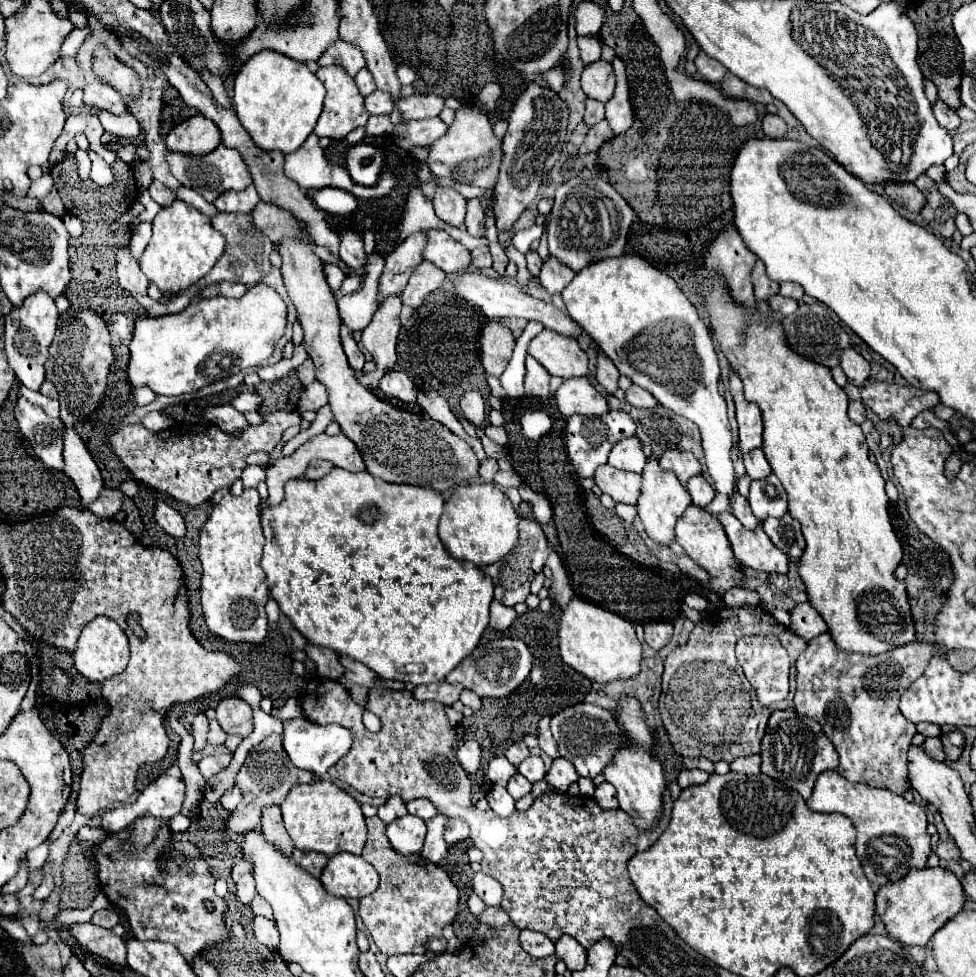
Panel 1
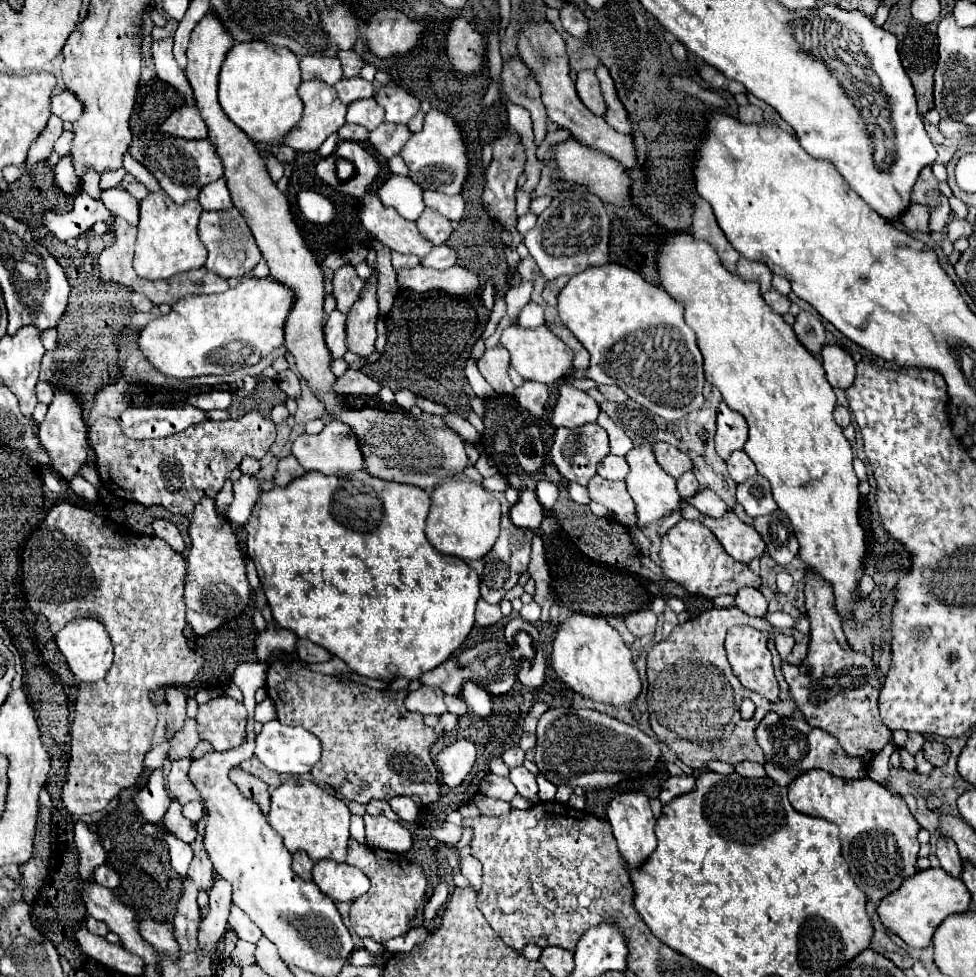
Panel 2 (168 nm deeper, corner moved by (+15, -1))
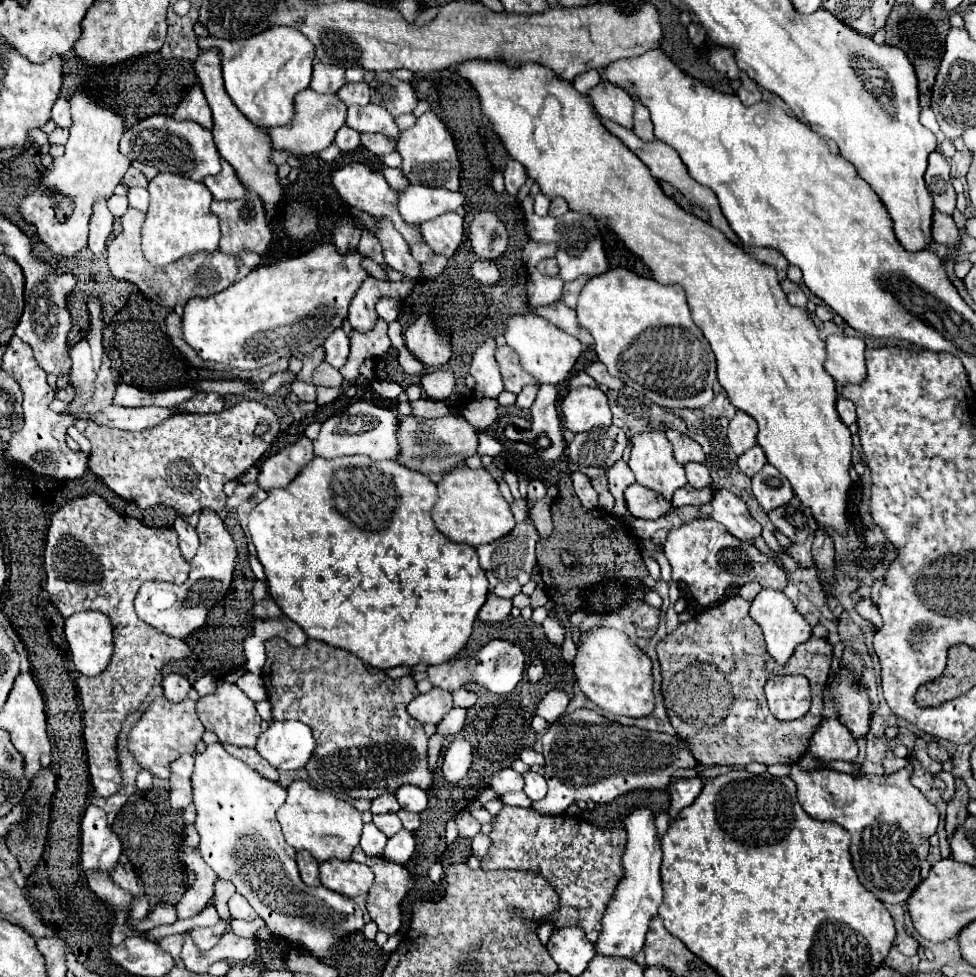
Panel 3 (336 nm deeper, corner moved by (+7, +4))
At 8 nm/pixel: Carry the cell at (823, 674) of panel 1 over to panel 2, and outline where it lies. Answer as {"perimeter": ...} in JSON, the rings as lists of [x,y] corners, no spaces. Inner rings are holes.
{"perimeter":[[[806,569],[804,595],[806,595],[806,613],[808,613],[810,629],[812,629],[810,631],[810,649],[808,649],[808,659],[804,665],[788,665],[786,663],[782,667],[782,673],[790,685],[790,697],[798,703],[800,713],[806,715],[806,721],[810,725],[832,733],[850,757],[864,757],[864,765],[868,765],[872,761],[872,757],[892,737],[890,729],[886,729],[886,725],[882,723],[880,713],[878,713],[878,693],[880,693],[878,667],[872,663],[872,657],[850,649],[850,645],[844,637],[844,631],[842,631],[840,615],[836,615],[832,585],[826,579],[822,579],[818,573],[814,573],[812,569]]]}

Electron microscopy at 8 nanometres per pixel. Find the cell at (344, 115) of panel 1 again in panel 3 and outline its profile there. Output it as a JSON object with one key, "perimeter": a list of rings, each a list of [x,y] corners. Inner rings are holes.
{"perimeter":[[[306,88],[296,94],[296,116],[284,126],[270,128],[268,134],[272,138],[274,148],[286,150],[292,156],[318,154],[334,142],[336,132],[346,124],[346,106],[336,94],[318,94],[312,88]]]}

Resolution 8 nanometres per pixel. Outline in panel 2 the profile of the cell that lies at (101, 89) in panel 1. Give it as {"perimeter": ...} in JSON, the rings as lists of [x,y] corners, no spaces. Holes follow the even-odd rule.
{"perimeter":[[[62,91],[60,95],[54,95],[50,101],[50,111],[54,115],[58,115],[62,121],[76,121],[84,107],[82,103],[76,99],[76,95],[72,95],[70,91]]]}

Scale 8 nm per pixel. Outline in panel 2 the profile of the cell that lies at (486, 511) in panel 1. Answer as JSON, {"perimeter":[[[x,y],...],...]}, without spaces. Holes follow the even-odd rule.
{"perimeter":[[[448,481],[432,491],[432,507],[426,519],[428,541],[446,555],[460,559],[484,557],[500,535],[500,503],[496,497],[474,481]]]}

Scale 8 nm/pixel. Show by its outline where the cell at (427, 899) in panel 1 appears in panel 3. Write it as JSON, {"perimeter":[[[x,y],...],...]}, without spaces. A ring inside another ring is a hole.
{"perimeter":[[[360,846],[354,850],[352,860],[366,864],[366,866],[372,868],[372,872],[376,874],[376,880],[374,880],[374,884],[372,884],[372,888],[370,888],[370,892],[368,892],[368,900],[366,900],[366,910],[368,910],[370,918],[378,924],[378,928],[380,928],[382,932],[386,932],[386,934],[396,934],[398,928],[402,926],[400,902],[404,900],[404,896],[408,894],[408,890],[412,890],[412,886],[414,886],[412,874],[410,874],[402,864],[390,862],[390,860],[386,860],[384,856],[366,856]]]}

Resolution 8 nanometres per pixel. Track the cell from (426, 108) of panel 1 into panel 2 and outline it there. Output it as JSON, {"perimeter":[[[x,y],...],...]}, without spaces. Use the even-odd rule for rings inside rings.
{"perimeter":[[[388,83],[382,89],[378,89],[374,93],[374,99],[380,107],[384,107],[388,123],[406,125],[408,119],[412,119],[420,109],[420,101],[394,83]]]}

